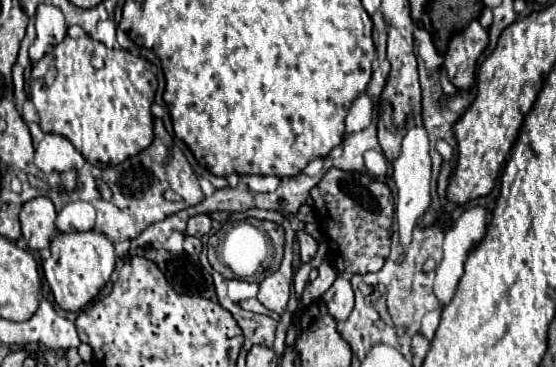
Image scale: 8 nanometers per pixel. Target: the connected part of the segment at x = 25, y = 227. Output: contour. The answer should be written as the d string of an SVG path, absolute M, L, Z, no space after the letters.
M39 196L23 204L21 210L21 232L31 250L49 248L55 234L55 206L49 198Z

